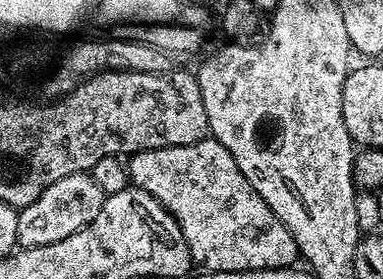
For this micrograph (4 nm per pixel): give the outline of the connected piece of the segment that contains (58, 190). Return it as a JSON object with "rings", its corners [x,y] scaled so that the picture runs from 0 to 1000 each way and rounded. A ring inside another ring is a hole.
{"rings":[[[235,616],[193,620],[149,642],[86,728],[50,749],[44,785],[44,857],[52,882],[84,892],[128,871],[149,871],[222,814],[269,738],[272,695],[264,670],[238,638]]]}

